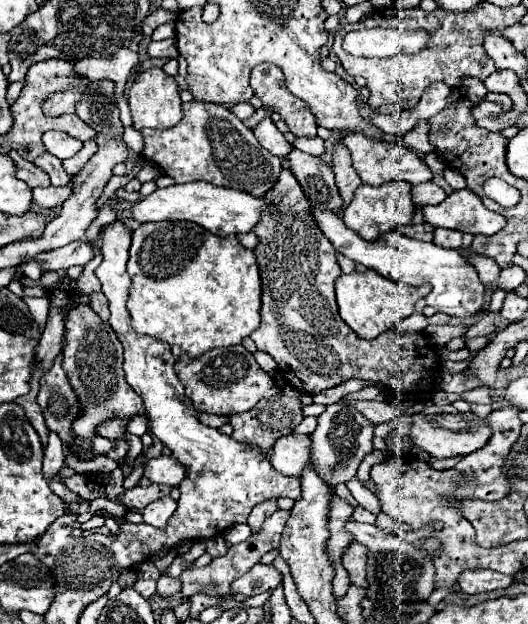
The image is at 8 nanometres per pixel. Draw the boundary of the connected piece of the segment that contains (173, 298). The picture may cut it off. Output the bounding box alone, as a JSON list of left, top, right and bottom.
[128,221,260,359]

